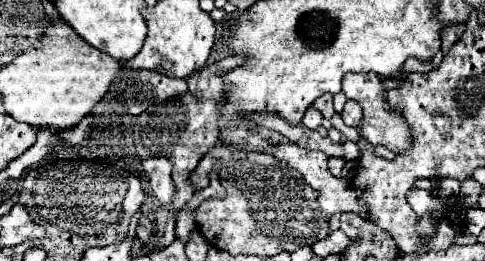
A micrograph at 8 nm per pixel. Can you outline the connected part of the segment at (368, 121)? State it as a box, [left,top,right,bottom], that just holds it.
[342,74,410,154]

